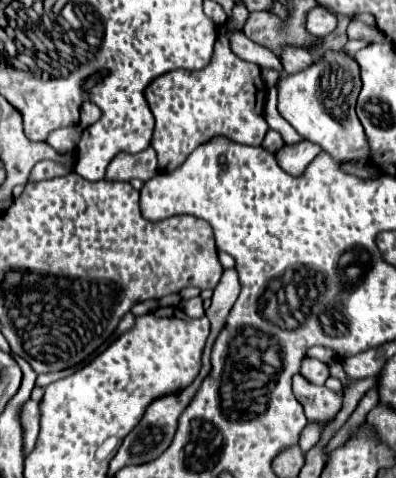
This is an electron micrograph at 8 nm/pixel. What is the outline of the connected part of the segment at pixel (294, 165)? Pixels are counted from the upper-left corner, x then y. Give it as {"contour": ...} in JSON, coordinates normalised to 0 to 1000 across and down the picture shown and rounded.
{"contour":[[[760,295],[760,299],[740,299],[740,303],[720,303],[715,312],[699,316],[699,337],[705,345],[740,366],[760,366],[775,345],[795,333],[795,324],[811,316],[811,308],[801,308],[785,295]]]}

